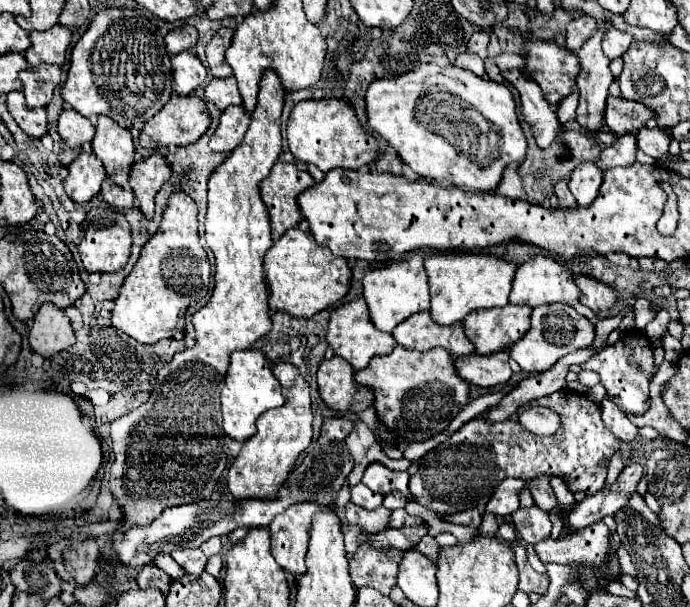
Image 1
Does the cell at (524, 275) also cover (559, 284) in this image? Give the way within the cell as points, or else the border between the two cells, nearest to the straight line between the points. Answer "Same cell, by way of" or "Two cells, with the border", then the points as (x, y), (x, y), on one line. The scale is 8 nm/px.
Same cell, by way of (542, 284)

